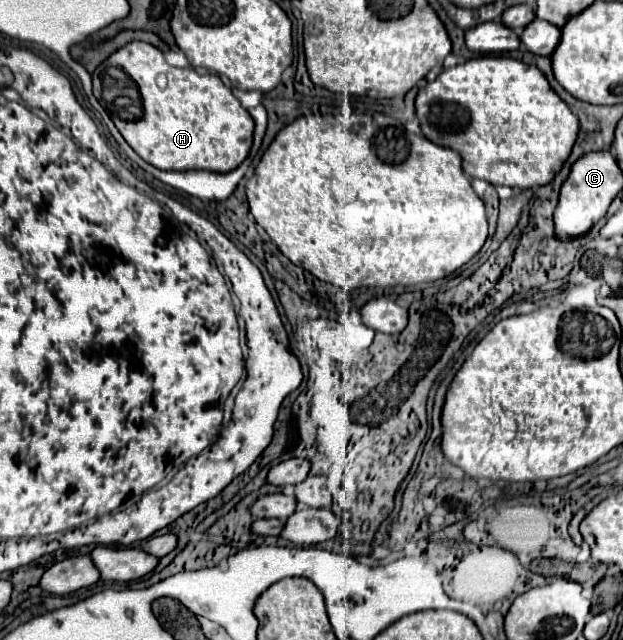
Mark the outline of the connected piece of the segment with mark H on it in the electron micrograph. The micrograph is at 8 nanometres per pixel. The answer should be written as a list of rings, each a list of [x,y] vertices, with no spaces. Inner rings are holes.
[[[131,41],[131,43],[127,43],[125,47],[121,47],[119,51],[115,51],[109,59],[105,59],[105,61],[103,61],[103,63],[95,69],[95,73],[93,73],[93,95],[95,95],[95,97],[99,97],[101,105],[105,107],[105,111],[109,113],[109,117],[113,119],[115,127],[117,127],[117,129],[119,129],[119,133],[125,137],[125,141],[127,141],[127,143],[129,143],[129,145],[131,145],[131,147],[139,153],[139,157],[141,157],[143,161],[151,163],[151,165],[153,165],[153,167],[157,167],[157,169],[175,169],[175,171],[187,171],[187,169],[207,169],[207,171],[227,173],[227,171],[237,169],[237,167],[245,161],[245,157],[249,155],[249,151],[251,151],[255,121],[253,121],[253,117],[249,115],[249,111],[241,107],[239,99],[237,99],[237,97],[231,93],[231,89],[229,89],[229,87],[221,81],[221,77],[211,75],[211,73],[207,73],[207,75],[199,75],[193,67],[185,67],[185,69],[171,67],[171,65],[165,61],[163,53],[161,53],[157,47],[149,45],[149,43],[143,43],[143,41]]]

